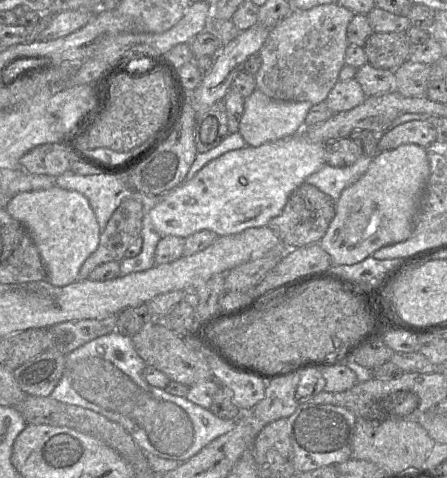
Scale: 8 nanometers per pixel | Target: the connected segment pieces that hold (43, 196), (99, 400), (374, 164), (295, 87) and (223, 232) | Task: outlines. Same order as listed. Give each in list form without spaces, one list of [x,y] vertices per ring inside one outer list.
[[[55,185],[19,193],[5,208],[30,233],[45,266],[46,280],[57,287],[74,283],[82,264],[96,250],[100,239],[101,230],[88,199],[79,192]]]
[[[114,331],[91,340],[66,355],[63,375],[50,397],[59,402],[90,409],[119,423],[146,453],[179,462],[187,461],[212,440],[234,428],[235,420],[219,418],[209,409],[194,404],[186,397],[174,396],[164,389],[149,385],[143,377],[146,366],[137,354],[131,337]]]
[[[416,144],[380,151],[373,158],[366,173],[354,184],[342,191],[335,202],[335,216],[319,244],[326,251],[333,265],[353,265],[370,257],[380,248],[407,240],[412,232],[419,202],[430,175],[426,149]]]
[[[326,3],[308,10],[292,10],[270,29],[261,50],[261,66],[255,75],[256,89],[274,100],[308,101],[313,105],[324,102],[330,90],[339,80],[339,72],[345,64],[347,26],[355,13],[338,3]]]
[[[298,132],[258,147],[246,146],[226,152],[206,164],[191,180],[164,193],[149,211],[151,223],[160,237],[177,236],[184,239],[202,230],[210,230],[222,237],[267,226],[271,219],[282,212],[292,192],[326,163],[326,149],[327,144],[311,142],[304,132]]]

